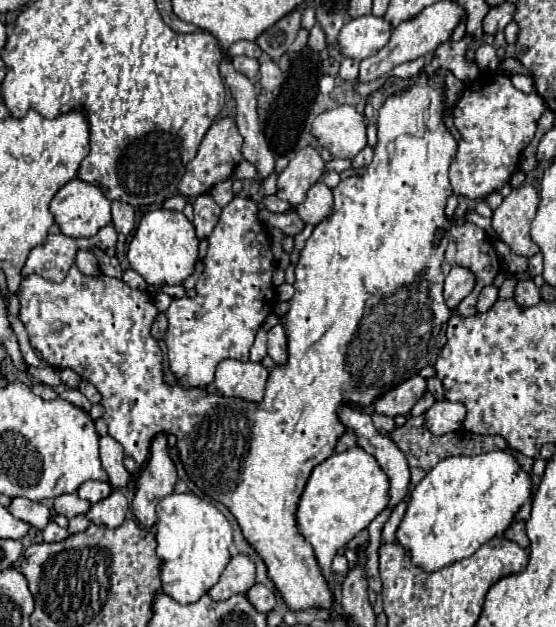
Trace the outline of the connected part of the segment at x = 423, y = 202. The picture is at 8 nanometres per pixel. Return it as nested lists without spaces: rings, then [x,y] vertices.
[[[417,73],[411,79],[415,81],[413,85],[391,95],[379,109],[379,139],[373,161],[365,167],[361,177],[341,179],[333,189],[333,213],[313,229],[301,251],[295,267],[295,292],[289,301],[289,313],[285,315],[289,359],[281,369],[271,371],[261,403],[231,399],[207,393],[205,389],[177,387],[175,391],[169,387],[163,379],[161,349],[149,333],[157,317],[155,305],[145,291],[131,289],[123,279],[107,277],[103,273],[89,277],[81,273],[77,265],[71,265],[63,283],[53,283],[33,273],[21,279],[17,291],[21,303],[19,319],[29,333],[31,347],[41,353],[41,361],[47,365],[71,369],[81,379],[95,385],[103,395],[103,419],[109,427],[109,435],[123,445],[125,455],[133,457],[137,465],[143,465],[157,433],[173,433],[179,437],[177,449],[187,475],[211,499],[223,501],[223,505],[229,507],[245,539],[265,561],[267,573],[289,609],[331,609],[331,591],[321,575],[311,545],[299,531],[297,505],[313,467],[333,453],[337,439],[345,431],[337,419],[337,409],[347,401],[369,407],[395,383],[403,383],[421,367],[429,365],[433,351],[437,353],[439,349],[433,345],[445,345],[445,335],[441,343],[441,327],[445,331],[449,311],[443,303],[443,261],[449,247],[449,225],[451,241],[457,245],[457,255],[453,253],[451,263],[455,267],[469,267],[471,273],[475,273],[475,289],[459,305],[461,317],[477,313],[475,303],[481,289],[491,285],[501,269],[495,259],[493,273],[495,249],[483,229],[473,223],[455,227],[445,215],[445,203],[451,195],[449,165],[457,153],[457,139],[443,119],[445,77],[439,73]]]

